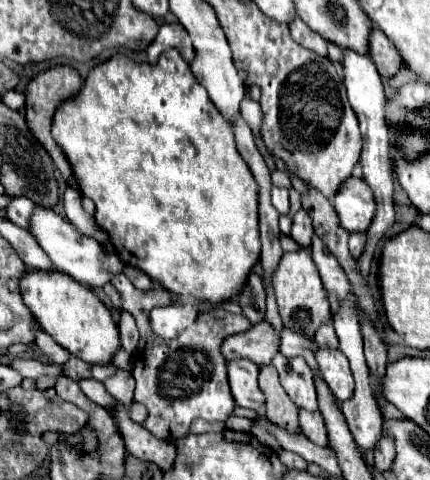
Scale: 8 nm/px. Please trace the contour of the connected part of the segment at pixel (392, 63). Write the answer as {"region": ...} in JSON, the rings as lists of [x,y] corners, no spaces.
{"region":[[[375,29],[371,33],[369,57],[373,59],[381,77],[395,77],[401,71],[401,67],[405,65],[405,61],[401,59],[401,53],[397,51],[395,43],[389,37],[385,37],[379,29]]]}

